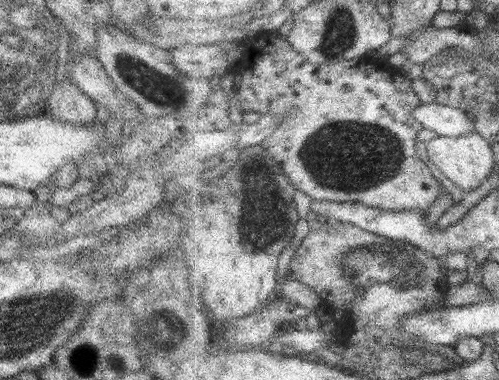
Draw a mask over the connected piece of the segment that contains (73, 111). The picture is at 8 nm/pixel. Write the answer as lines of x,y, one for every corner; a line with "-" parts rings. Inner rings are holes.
68,77
56,82
50,89
46,112
54,119
69,124
78,124
78,126
82,124
82,126
90,127
96,118
93,100
74,85

